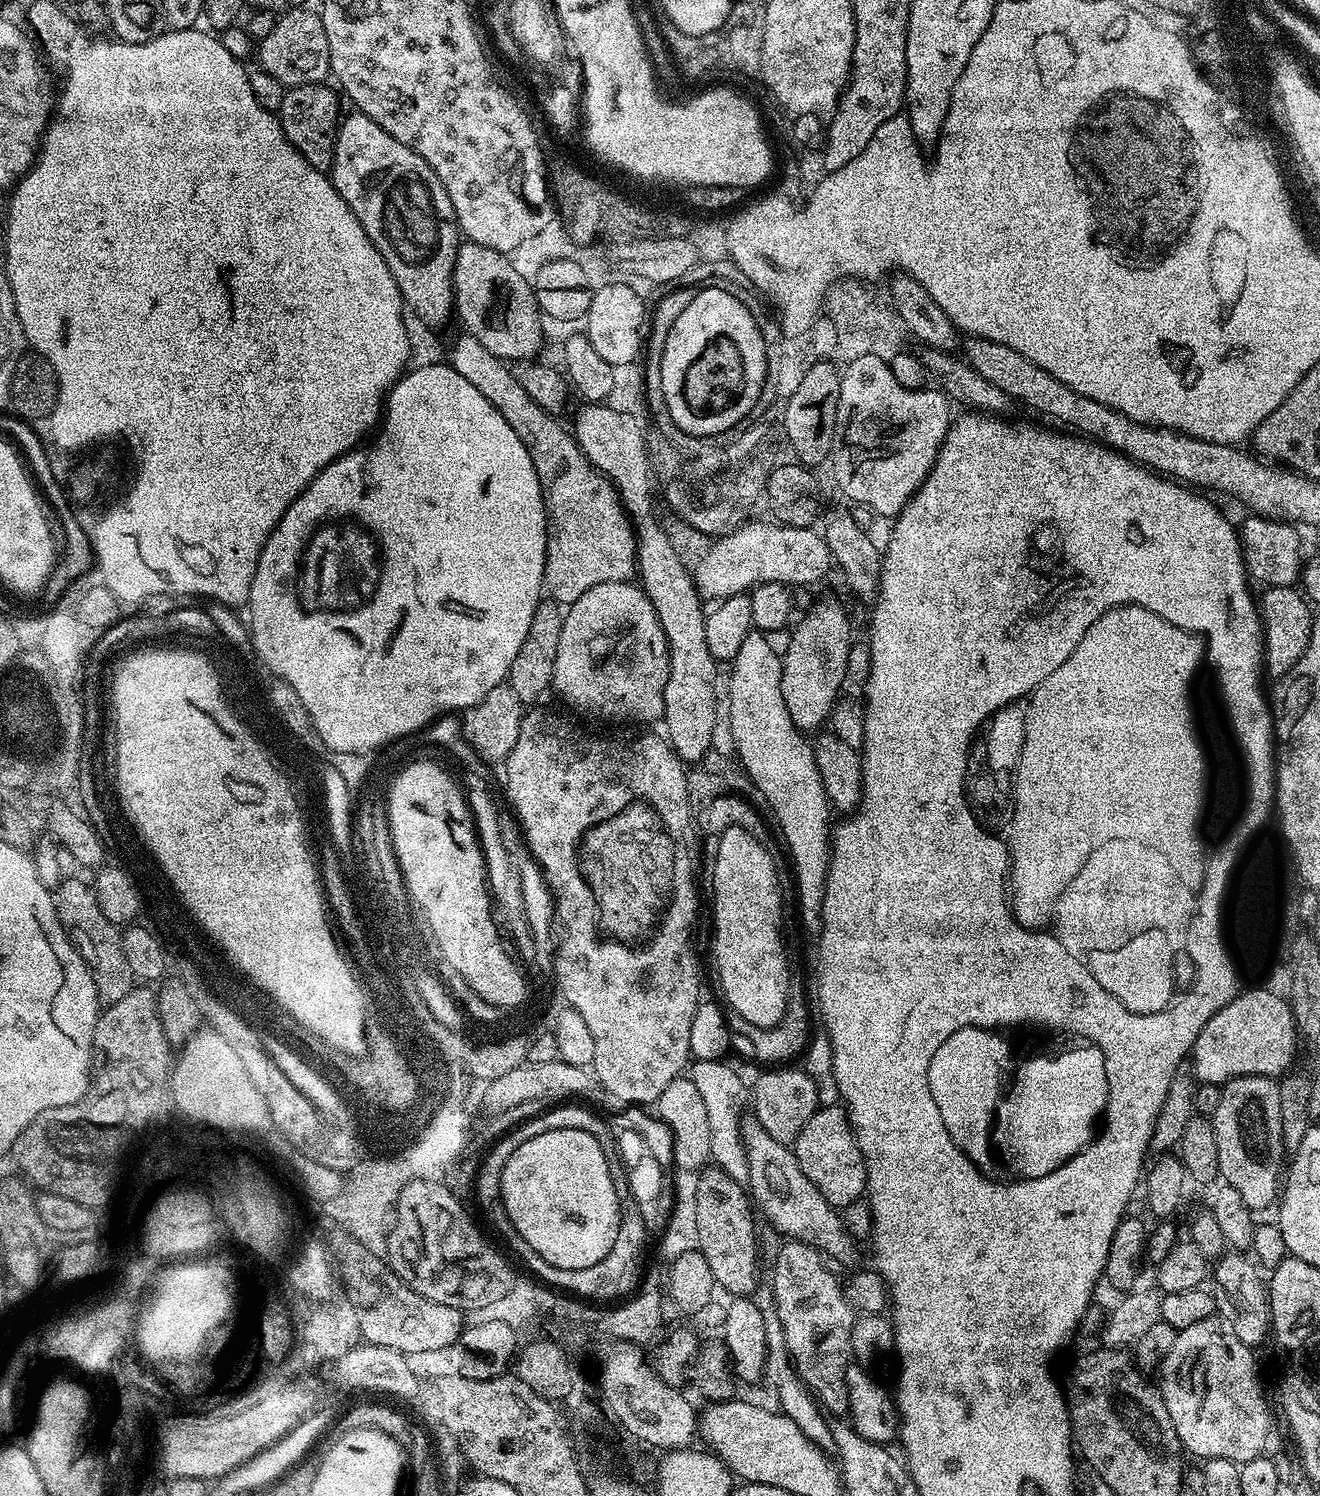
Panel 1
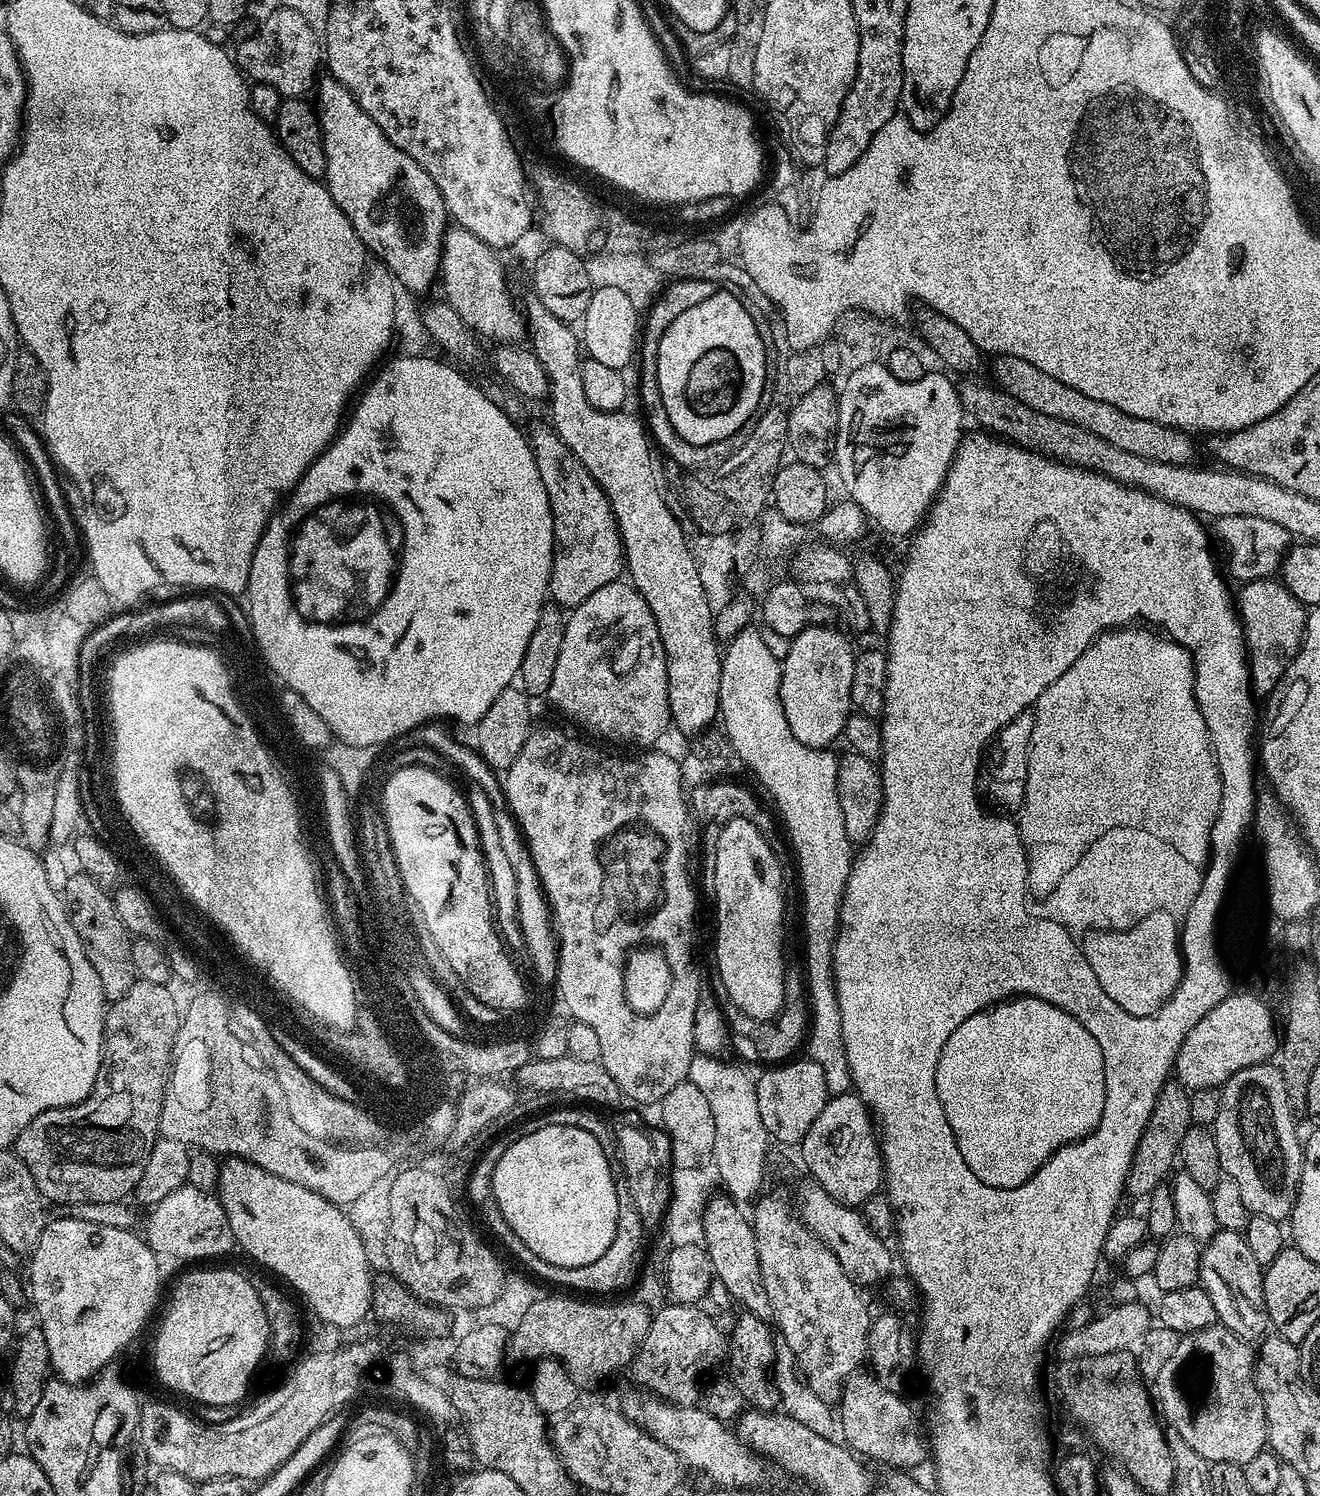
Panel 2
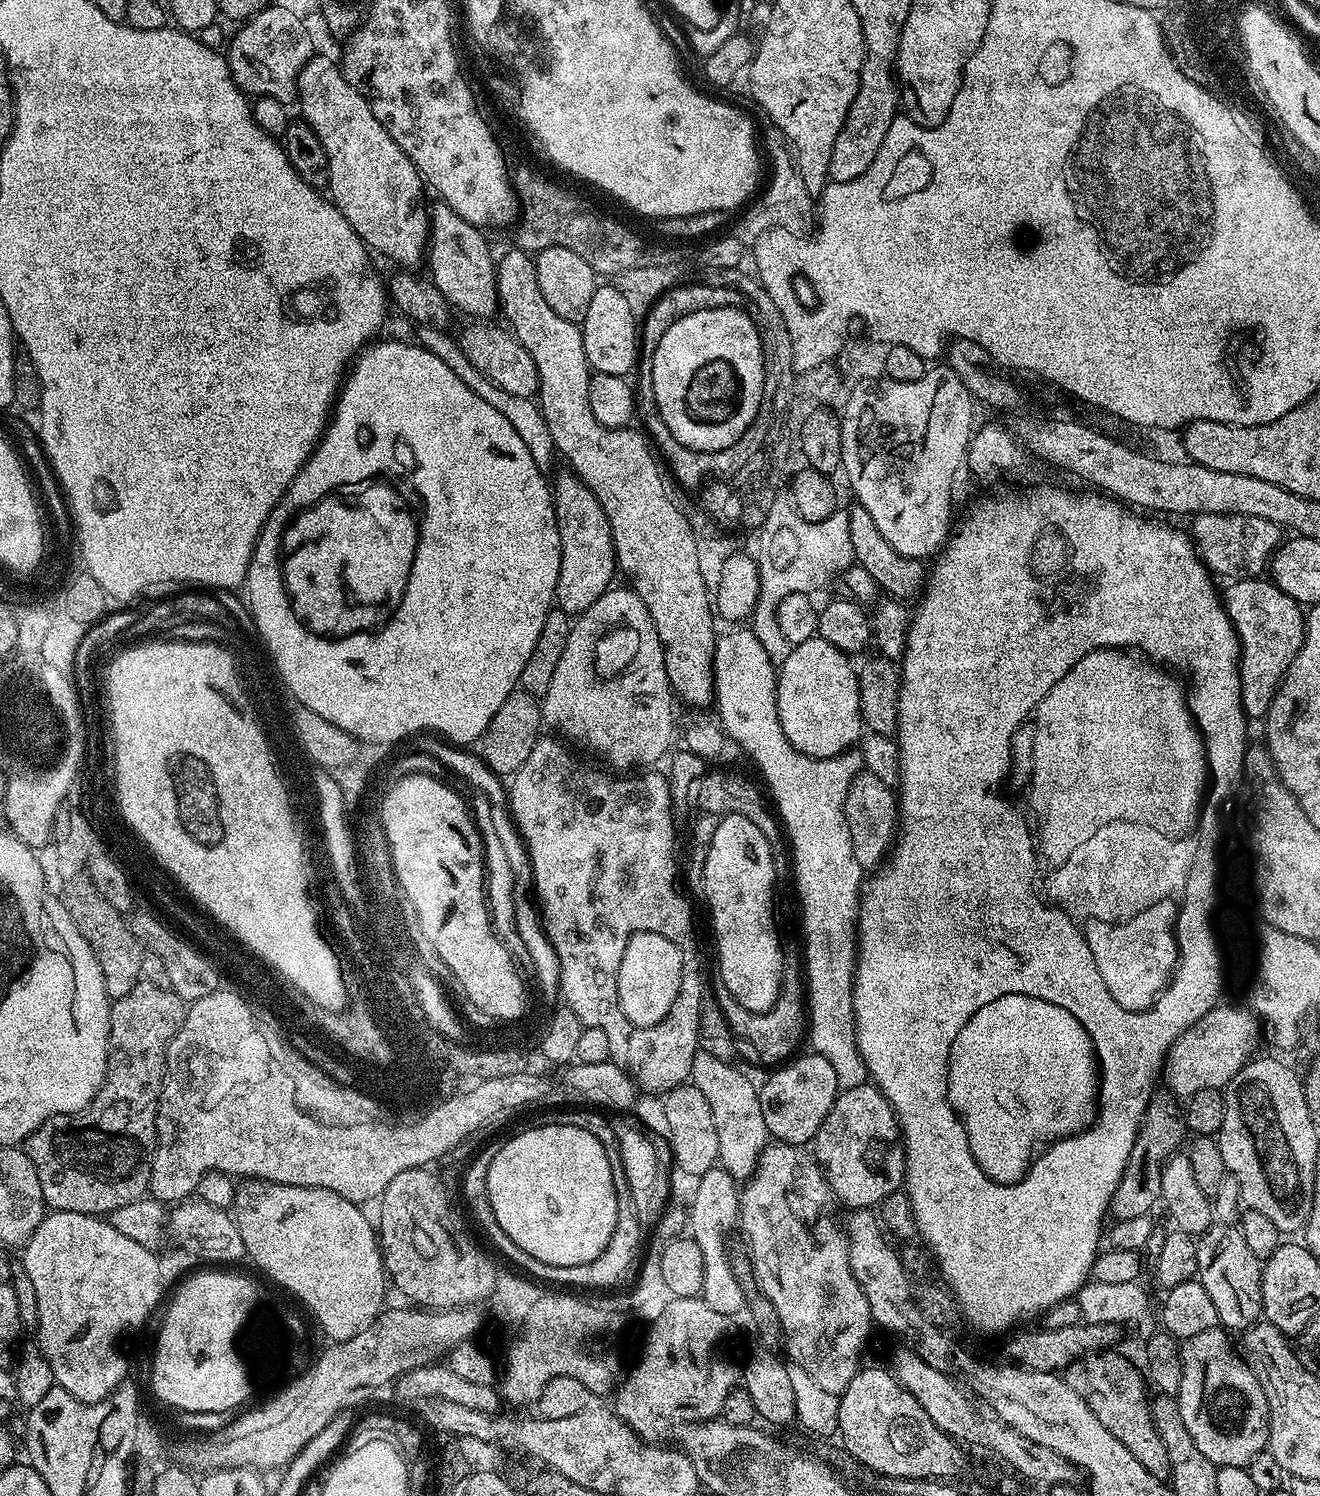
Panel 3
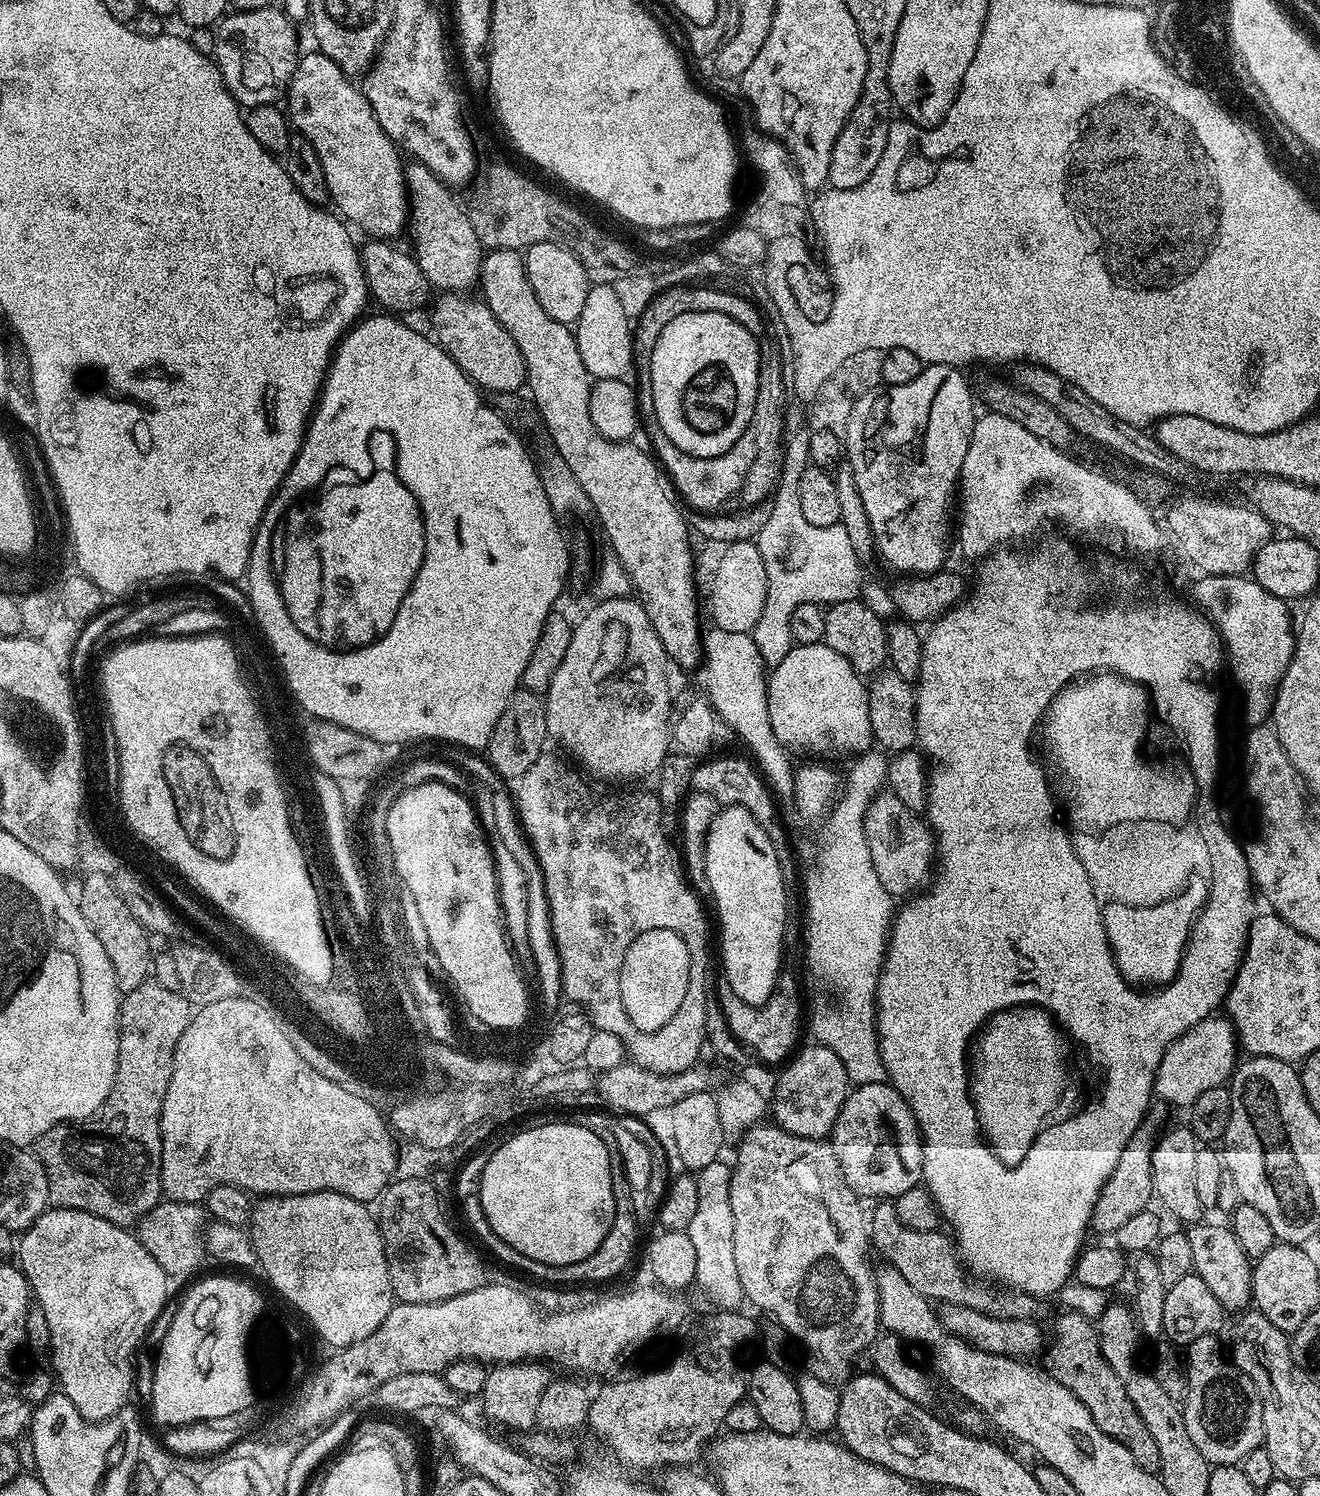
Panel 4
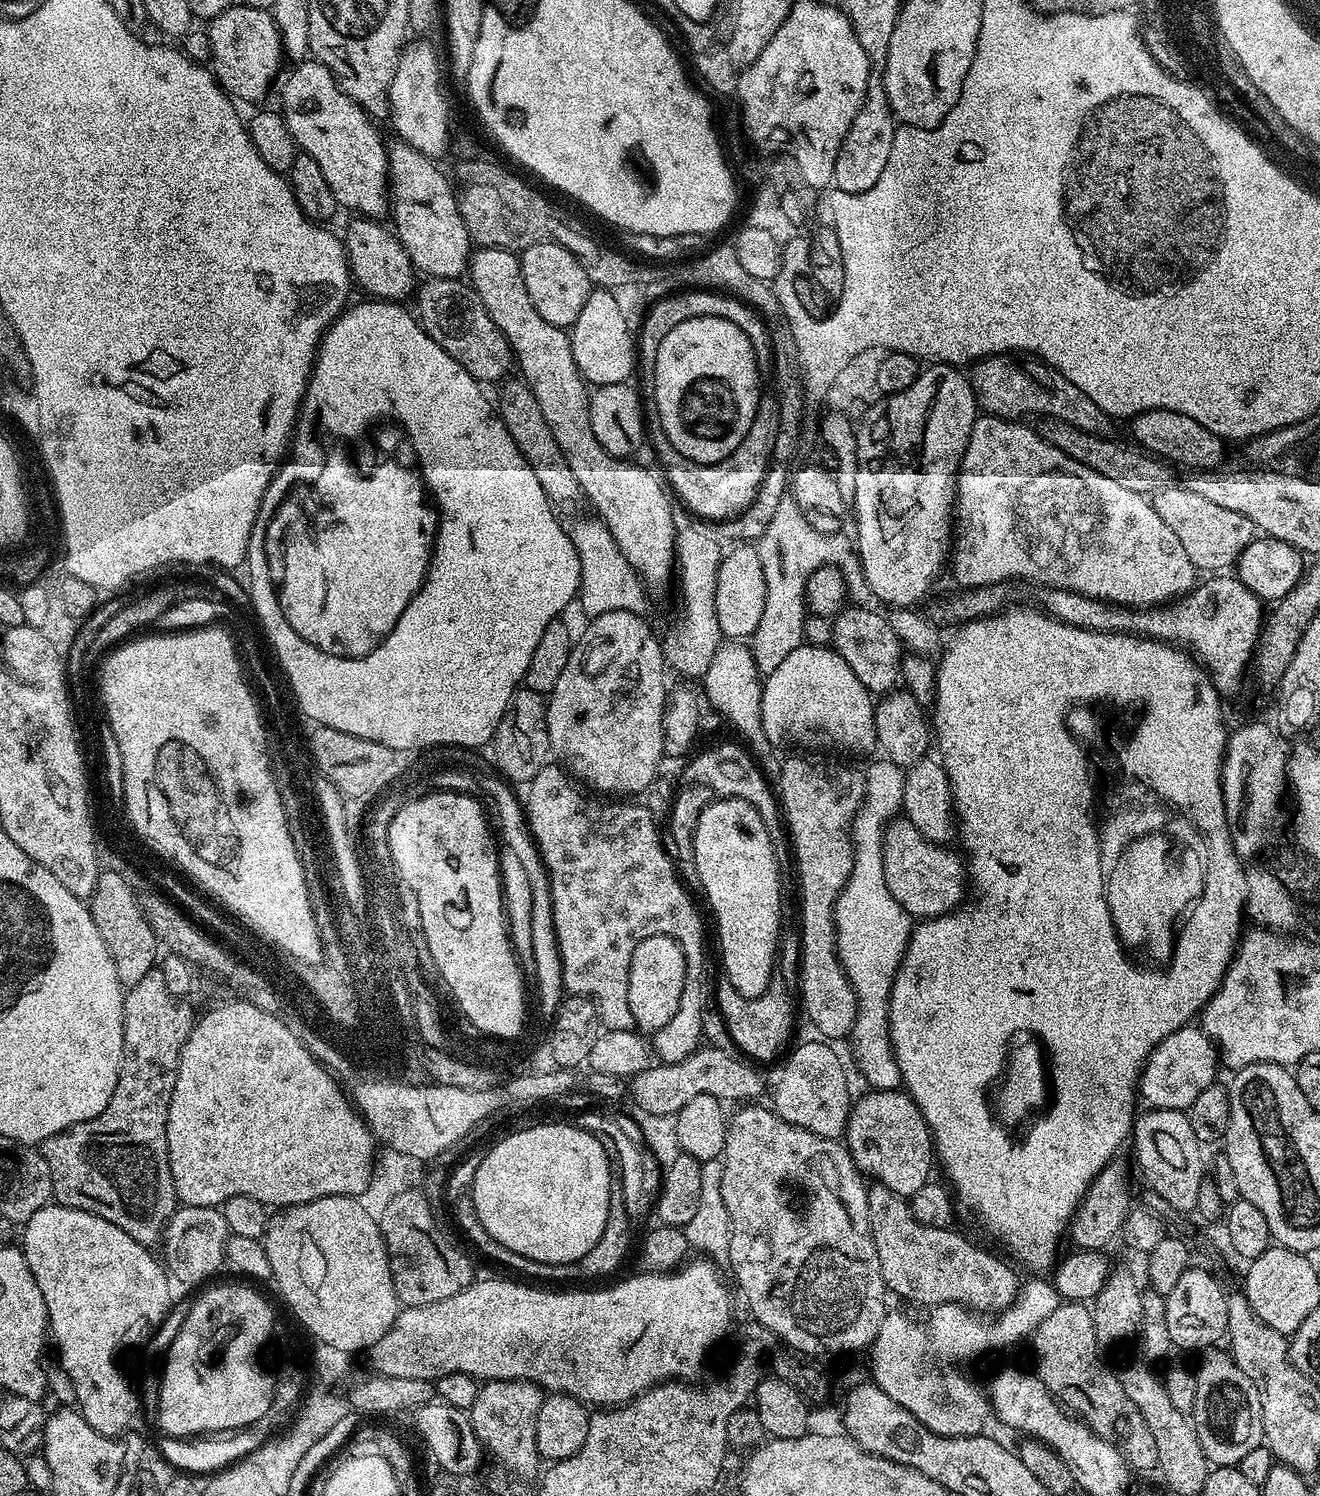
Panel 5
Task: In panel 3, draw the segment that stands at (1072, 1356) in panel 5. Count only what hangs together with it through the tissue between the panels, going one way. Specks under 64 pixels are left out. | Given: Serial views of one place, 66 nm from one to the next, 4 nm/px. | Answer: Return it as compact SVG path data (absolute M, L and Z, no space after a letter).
M1105 1350L1081 1356L1067 1368L1063 1369L1064 1381L1070 1385L1094 1410L1098 1422L1146 1466L1146 1470L1161 1478L1167 1477L1172 1471L1170 1458L1166 1458L1166 1446L1162 1446L1162 1438L1158 1438L1158 1430L1152 1421L1152 1405L1150 1392L1141 1369L1136 1368L1124 1356L1119 1356L1116 1350Z

